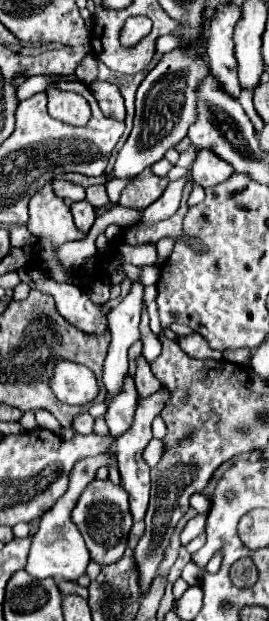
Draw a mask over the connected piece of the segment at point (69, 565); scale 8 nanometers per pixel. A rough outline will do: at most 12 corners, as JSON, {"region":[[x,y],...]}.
{"region":[[108,458],[74,466],[68,492],[42,516],[26,572],[78,580],[90,562],[70,518]]}

